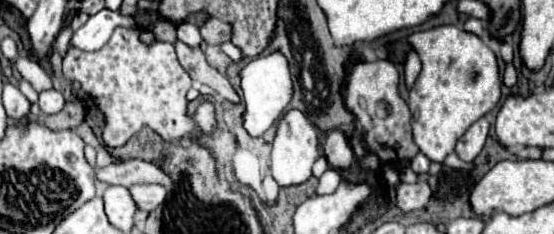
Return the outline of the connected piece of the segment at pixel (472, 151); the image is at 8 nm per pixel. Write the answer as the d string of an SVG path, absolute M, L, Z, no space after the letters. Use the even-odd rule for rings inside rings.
M480 118L480 120L476 120L476 122L462 134L462 138L456 142L456 154L458 154L464 162L472 162L472 160L480 154L484 142L486 142L486 136L488 136L488 128L490 128L488 120L486 120L486 118Z

